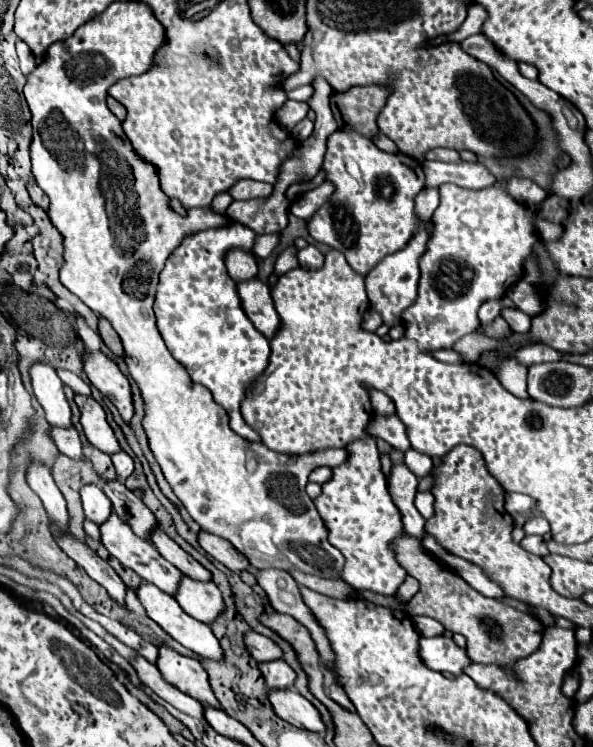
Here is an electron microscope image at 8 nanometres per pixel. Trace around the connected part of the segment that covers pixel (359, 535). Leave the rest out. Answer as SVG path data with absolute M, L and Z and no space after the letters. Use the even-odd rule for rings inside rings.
M362 438L354 444L350 442L346 452L346 460L332 468L332 478L322 484L322 492L314 498L314 506L328 528L328 542L346 558L342 580L354 590L372 590L393 596L406 578L406 570L396 562L392 550L392 540L404 530L400 512L388 494L376 440Z

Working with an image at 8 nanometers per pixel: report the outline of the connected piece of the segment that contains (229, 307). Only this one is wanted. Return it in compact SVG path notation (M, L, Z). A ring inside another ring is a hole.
M238 222L226 228L210 228L194 236L188 236L182 242L182 246L176 248L166 260L166 266L160 272L160 282L156 286L156 300L154 300L154 314L158 320L158 330L170 354L186 368L186 372L190 374L194 382L204 384L212 392L214 400L222 408L226 408L230 416L230 428L248 442L260 442L260 436L244 422L240 414L240 402L250 382L256 380L256 376L260 376L264 368L268 366L270 340L264 334L260 334L254 328L254 324L248 320L248 316L244 314L240 298L236 294L236 282L226 272L224 254L228 248L246 248L246 252L252 252L254 238L256 234Z

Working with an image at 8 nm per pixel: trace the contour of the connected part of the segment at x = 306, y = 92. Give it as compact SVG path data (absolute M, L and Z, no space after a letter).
M311 84L300 86L288 92L288 98L290 98L290 100L306 102L306 100L308 100L308 96L312 96Z

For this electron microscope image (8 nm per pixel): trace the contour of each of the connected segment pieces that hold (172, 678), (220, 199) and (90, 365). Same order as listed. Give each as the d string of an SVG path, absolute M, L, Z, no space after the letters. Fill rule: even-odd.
M160 646L156 666L164 680L178 690L184 690L184 694L200 700L202 704L216 704L220 708L212 688L208 688L208 674L198 660L182 656L168 646Z
M222 192L222 194L218 194L218 196L212 200L212 210L218 212L218 214L224 214L230 204L232 204L230 194L228 194L228 192Z
M84 350L84 372L88 380L110 398L110 402L118 408L124 422L132 418L132 392L128 378L120 372L116 362L112 362L100 350Z

